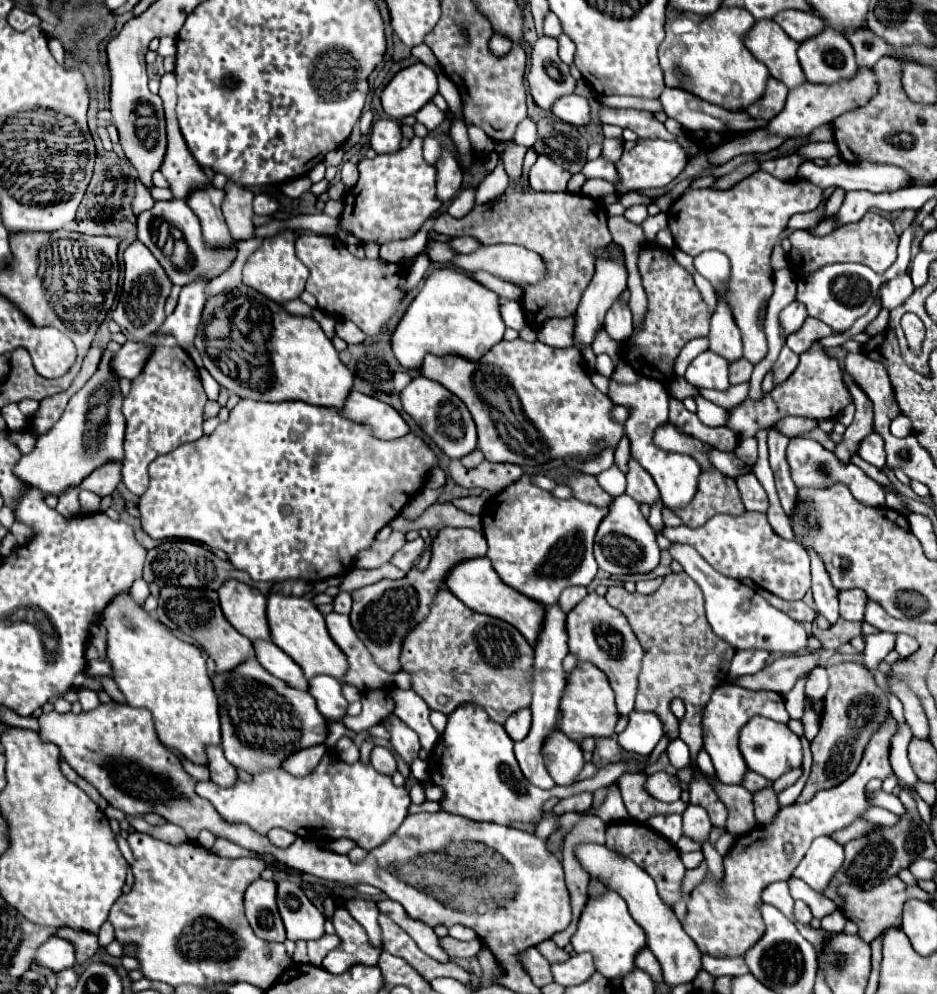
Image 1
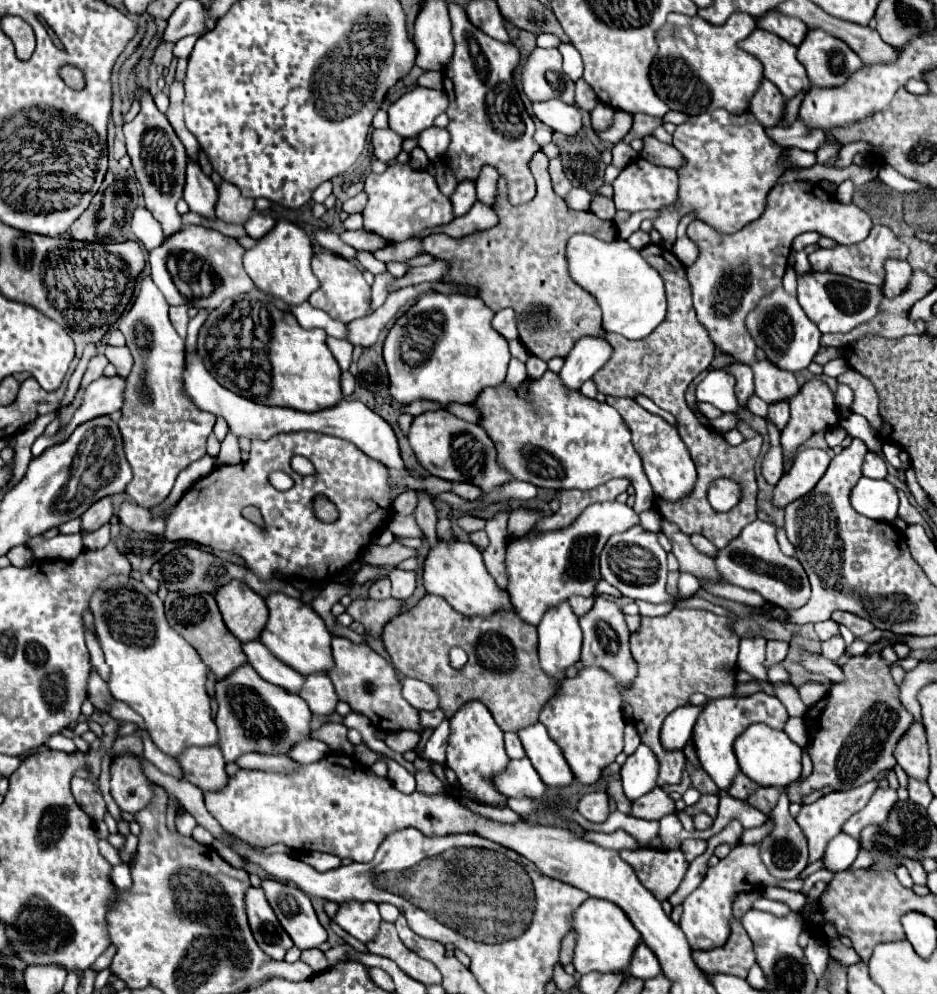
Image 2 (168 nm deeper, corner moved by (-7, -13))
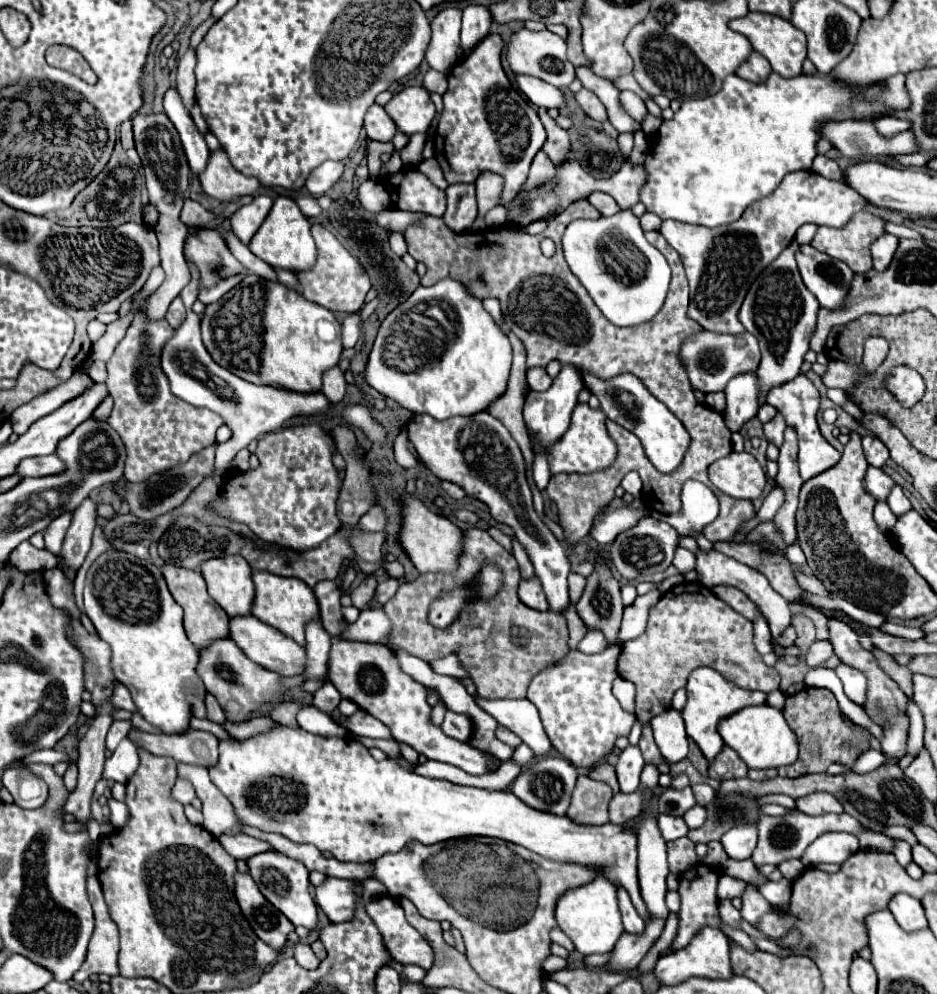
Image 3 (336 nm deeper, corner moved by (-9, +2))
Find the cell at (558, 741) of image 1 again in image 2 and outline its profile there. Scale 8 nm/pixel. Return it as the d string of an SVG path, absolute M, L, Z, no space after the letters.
M537 722L523 730L517 730L517 736L525 748L527 758L547 786L561 788L575 780L569 764L563 758L563 752L549 738L547 728L543 728L543 724Z

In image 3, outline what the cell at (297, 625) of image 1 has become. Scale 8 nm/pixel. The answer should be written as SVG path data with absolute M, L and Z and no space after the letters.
M253 573L253 583L255 583L255 601L253 601L253 615L261 619L263 623L271 625L273 629L279 629L283 635L291 637L297 641L301 647L305 647L305 625L309 621L319 621L319 603L303 581L297 579L287 579L287 577L277 577L271 573Z

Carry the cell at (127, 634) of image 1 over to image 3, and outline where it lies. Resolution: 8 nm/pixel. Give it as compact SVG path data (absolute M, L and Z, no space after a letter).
M105 551L101 553L87 571L85 581L85 613L97 629L97 635L111 647L111 669L115 677L127 685L139 713L165 735L183 733L189 729L193 717L205 719L205 685L197 675L199 649L185 637L183 629L183 609L171 597L161 569L151 561L137 559L125 551Z

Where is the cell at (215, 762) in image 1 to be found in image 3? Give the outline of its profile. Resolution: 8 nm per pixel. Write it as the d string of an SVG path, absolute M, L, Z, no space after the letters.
M189 729L183 735L151 735L143 731L129 731L129 739L153 755L173 757L175 761L199 765L205 769L217 765L219 759L219 739L207 731Z

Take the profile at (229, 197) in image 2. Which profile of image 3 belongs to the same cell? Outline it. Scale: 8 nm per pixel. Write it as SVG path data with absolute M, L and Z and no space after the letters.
M217 149L215 153L211 153L209 165L207 165L205 173L199 175L199 181L207 195L211 195L223 203L235 201L245 195L253 195L261 187L257 179L245 177L243 173L239 173L229 163L227 153L223 149Z

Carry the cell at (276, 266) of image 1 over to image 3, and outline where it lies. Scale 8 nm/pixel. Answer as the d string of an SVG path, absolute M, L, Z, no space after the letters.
M277 197L275 199L267 219L257 229L257 233L253 235L253 239L249 241L247 247L253 255L257 255L259 259L269 263L271 267L287 269L287 271L293 271L293 273L313 269L313 265L317 261L317 249L315 249L315 241L313 241L313 235L311 235L311 223L301 213L297 203L289 197Z

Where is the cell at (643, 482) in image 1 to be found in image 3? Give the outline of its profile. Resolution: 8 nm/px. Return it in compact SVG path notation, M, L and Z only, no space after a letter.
M697 549L695 559L697 559L697 567L695 569L699 573L699 581L705 587L711 589L711 587L721 585L721 583L733 585L733 587L741 589L743 593L747 593L757 603L757 607L761 607L761 611L765 613L765 619L767 619L767 623L771 627L773 645L775 645L775 639L781 635L781 629L785 629L789 625L789 621L791 621L791 611L789 611L789 603L777 591L773 591L773 587L769 585L767 577L763 573L759 573L757 569L751 569L749 565L743 565L743 563L739 563L739 561L735 561L735 559L731 559L731 557L723 555L723 553L719 553L719 551L715 551L715 549L711 549L711 551Z

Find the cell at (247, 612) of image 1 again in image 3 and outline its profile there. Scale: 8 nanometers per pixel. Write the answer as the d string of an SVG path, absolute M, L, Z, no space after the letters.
M221 557L201 565L209 595L229 613L229 617L251 615L255 583L249 563L243 557Z

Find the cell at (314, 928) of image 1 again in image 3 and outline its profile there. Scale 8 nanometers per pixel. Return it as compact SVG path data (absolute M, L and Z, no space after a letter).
M265 851L247 861L249 873L253 875L257 887L261 893L297 927L303 925L307 929L315 929L319 923L317 917L317 905L311 895L311 883L309 883L309 871L299 865L299 861L291 861L291 857L285 857L277 851Z

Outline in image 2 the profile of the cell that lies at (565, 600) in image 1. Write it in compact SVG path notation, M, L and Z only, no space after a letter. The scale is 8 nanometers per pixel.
M571 596L571 598L569 598L569 604L571 604L571 608L573 608L573 612L575 612L577 616L583 616L583 614L587 614L587 612L591 610L591 606L593 606L593 598Z

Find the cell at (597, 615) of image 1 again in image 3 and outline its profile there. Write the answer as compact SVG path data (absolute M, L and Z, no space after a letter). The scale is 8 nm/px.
M603 553L595 571L587 577L587 587L583 597L577 601L577 615L583 619L587 629L601 631L609 645L619 645L619 629L623 615L623 601L617 579L611 575Z

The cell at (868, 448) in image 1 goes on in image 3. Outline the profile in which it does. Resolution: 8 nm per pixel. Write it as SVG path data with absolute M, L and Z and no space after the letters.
M873 435L863 437L863 453L867 457L867 463L873 465L873 467L883 467L885 461L889 459L887 447Z

